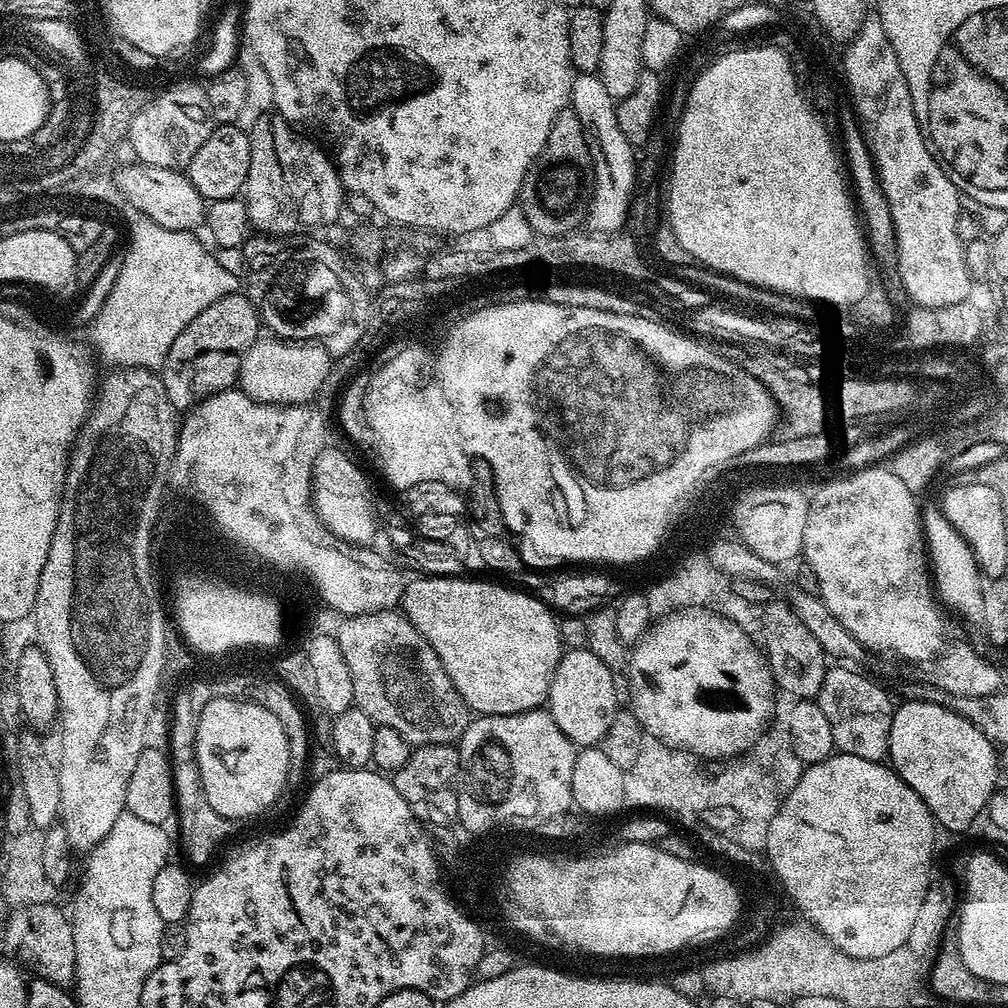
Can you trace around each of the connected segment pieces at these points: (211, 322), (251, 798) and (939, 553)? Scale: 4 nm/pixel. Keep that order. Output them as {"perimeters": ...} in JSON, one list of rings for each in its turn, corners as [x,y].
{"perimeters":[[[[239,291],[210,302],[170,346],[162,369],[164,389],[173,409],[191,410],[208,396],[225,392],[240,379],[240,367],[246,350],[258,339],[262,332],[262,321],[247,295]]],[[[219,696],[206,705],[198,718],[196,761],[210,806],[233,822],[266,811],[288,788],[286,730],[270,710],[247,698]]],[[[937,503],[921,509],[921,531],[928,551],[934,590],[939,601],[946,608],[952,608],[975,624],[979,623],[984,614],[979,567],[965,540],[954,530],[954,526],[950,524]]]]}

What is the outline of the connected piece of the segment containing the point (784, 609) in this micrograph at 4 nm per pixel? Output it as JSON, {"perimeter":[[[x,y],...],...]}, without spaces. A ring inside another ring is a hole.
{"perimeter":[[[787,602],[771,604],[762,612],[762,648],[768,655],[775,687],[779,691],[781,688],[782,691],[789,692],[792,698],[810,700],[819,697],[826,671],[826,657],[822,646],[818,646],[818,638],[814,638],[814,634],[806,630],[802,618],[794,614]]]}

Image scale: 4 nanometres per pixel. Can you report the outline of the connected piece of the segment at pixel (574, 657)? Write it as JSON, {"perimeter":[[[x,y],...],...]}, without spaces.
{"perimeter":[[[570,648],[561,655],[548,687],[546,710],[558,722],[558,730],[566,734],[577,746],[596,746],[601,743],[614,716],[616,705],[616,680],[613,669],[606,667],[591,650]]]}

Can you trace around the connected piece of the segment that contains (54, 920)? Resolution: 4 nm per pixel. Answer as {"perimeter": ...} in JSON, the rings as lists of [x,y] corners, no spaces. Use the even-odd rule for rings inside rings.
{"perimeter":[[[57,903],[31,905],[26,916],[16,916],[10,924],[10,944],[19,961],[38,966],[39,977],[60,988],[71,989],[76,982],[74,936],[71,919],[56,906]]]}

